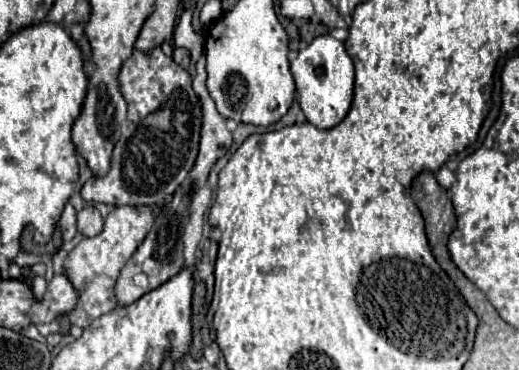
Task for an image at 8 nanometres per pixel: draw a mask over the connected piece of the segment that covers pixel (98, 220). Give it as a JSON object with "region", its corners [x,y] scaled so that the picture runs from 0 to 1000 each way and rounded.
{"region":[[[168,549],[168,559],[160,559],[148,576],[148,624],[164,641],[183,641],[195,630],[195,619],[198,619],[195,576],[183,565],[179,549]]]}

